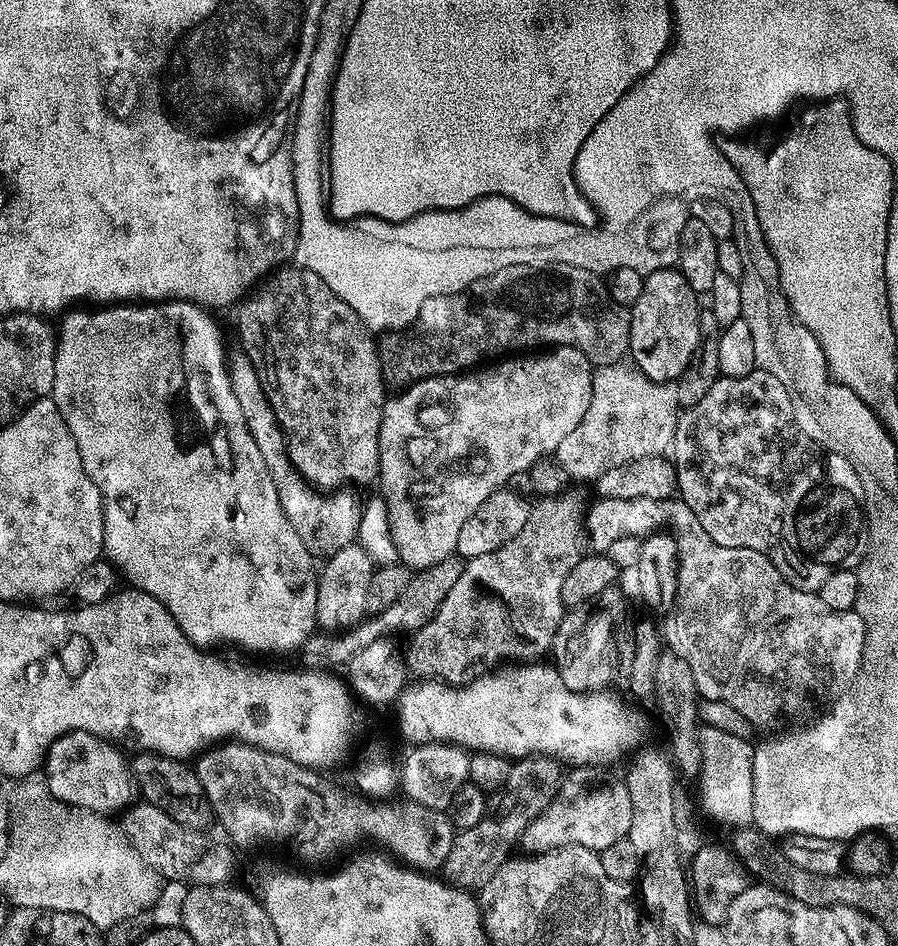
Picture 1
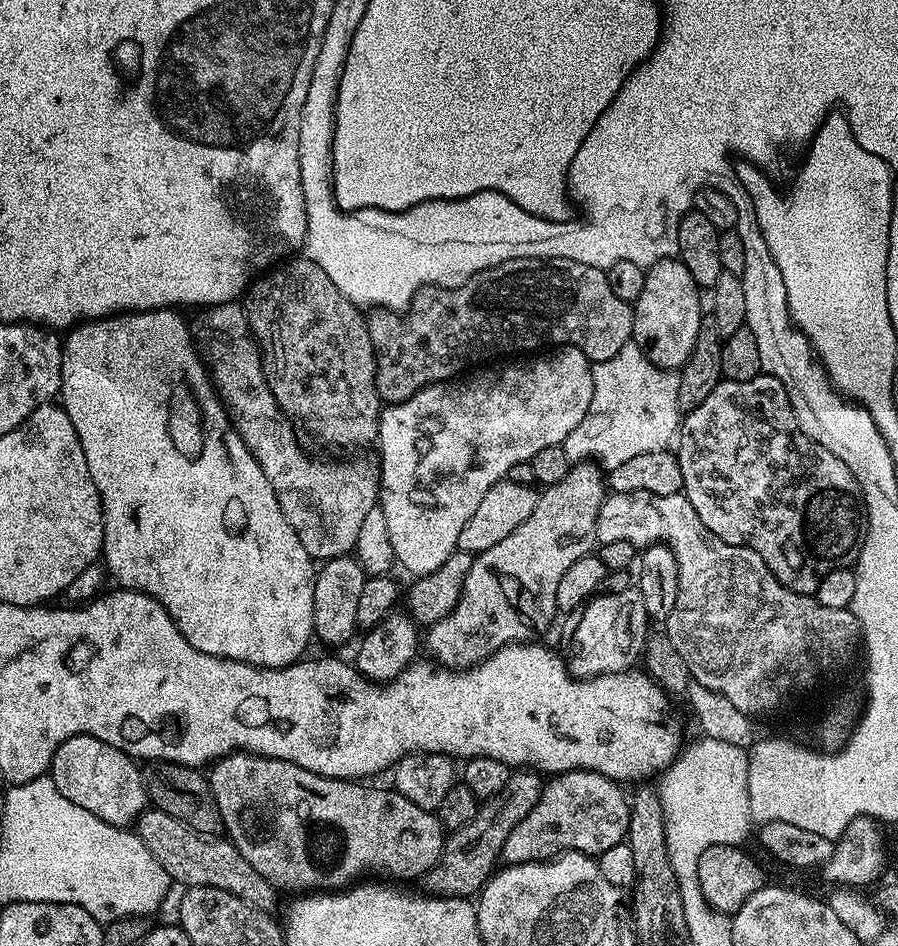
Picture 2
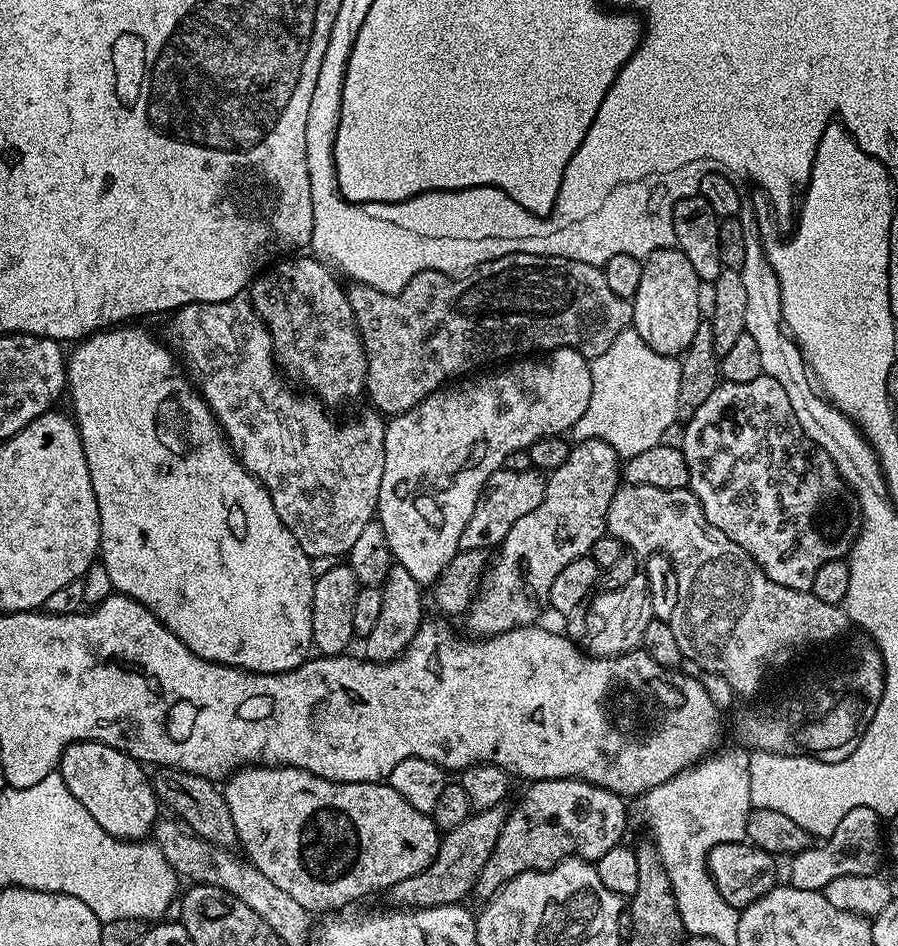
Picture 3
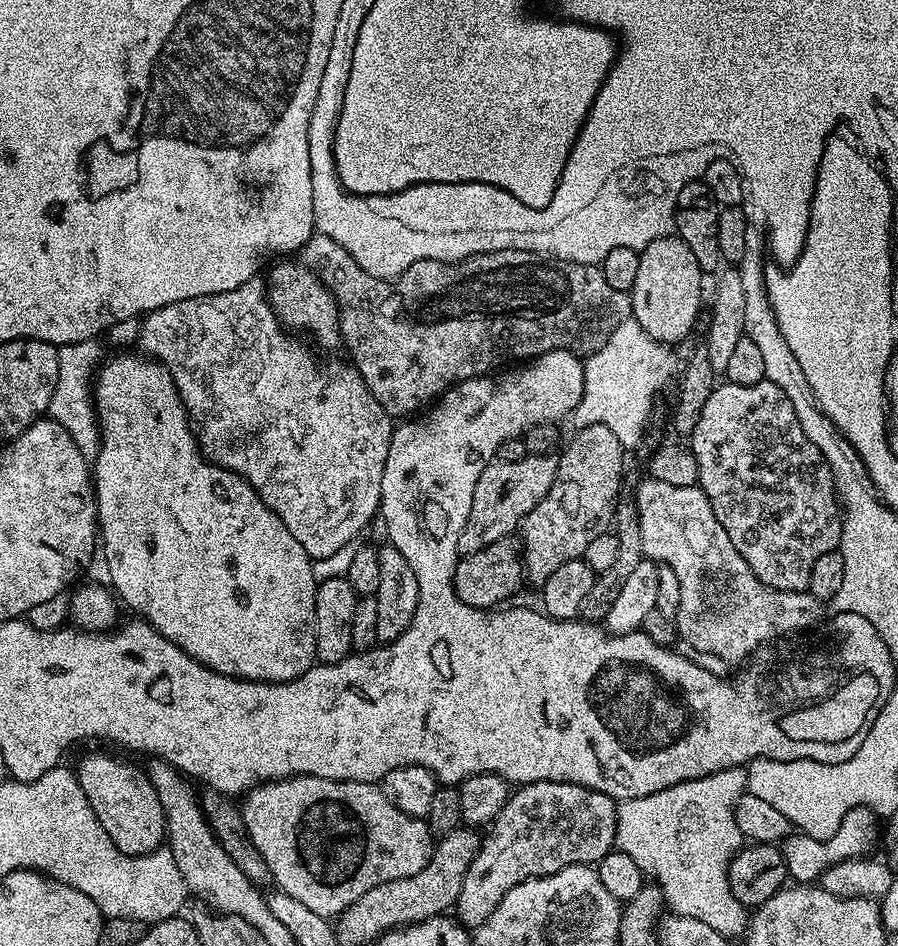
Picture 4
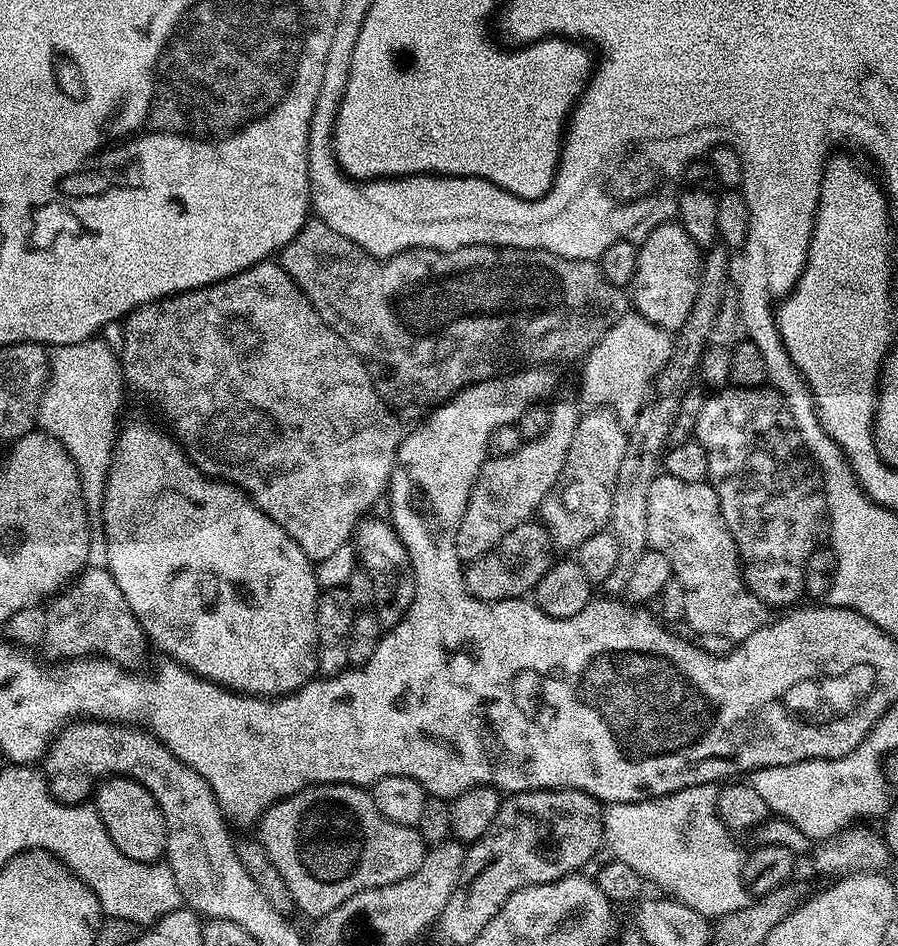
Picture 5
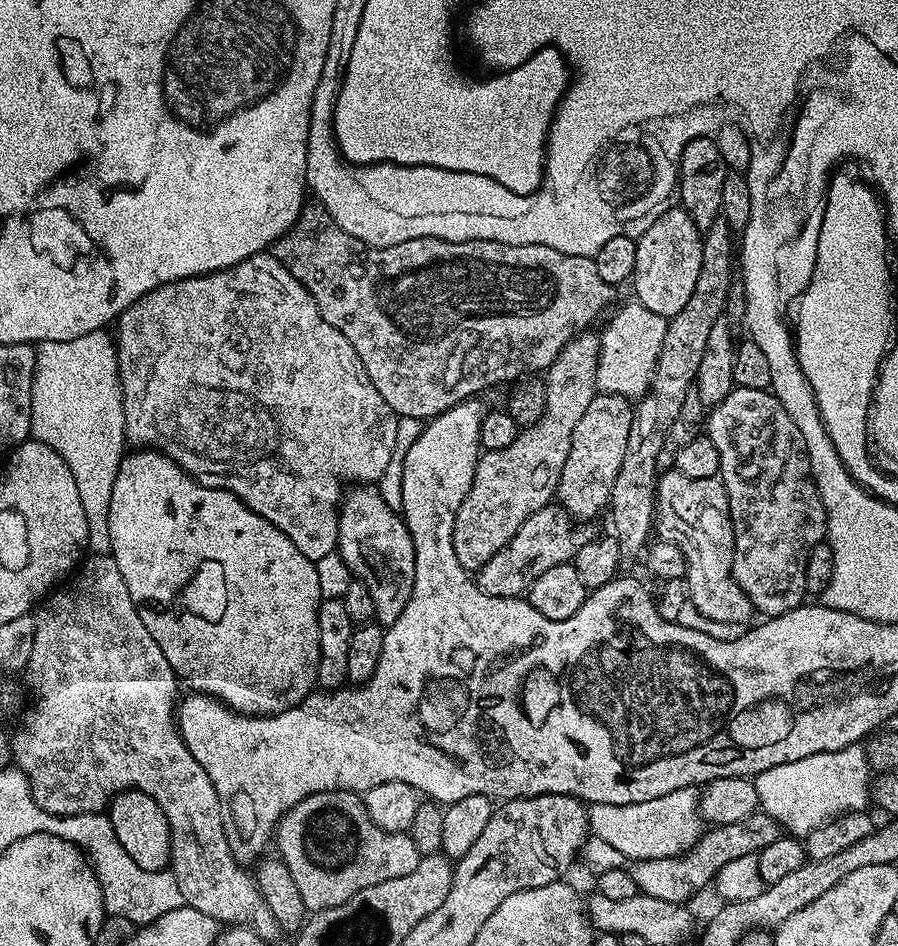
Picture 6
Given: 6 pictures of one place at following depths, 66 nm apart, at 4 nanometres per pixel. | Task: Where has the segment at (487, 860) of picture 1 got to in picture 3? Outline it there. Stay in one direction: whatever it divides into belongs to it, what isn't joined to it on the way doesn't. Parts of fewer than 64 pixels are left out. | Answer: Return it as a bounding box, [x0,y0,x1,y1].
[387,804,509,908]

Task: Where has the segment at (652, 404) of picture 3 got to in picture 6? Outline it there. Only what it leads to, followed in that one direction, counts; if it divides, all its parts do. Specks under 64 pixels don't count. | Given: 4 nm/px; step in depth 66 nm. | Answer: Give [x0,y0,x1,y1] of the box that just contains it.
[597,300,667,400]

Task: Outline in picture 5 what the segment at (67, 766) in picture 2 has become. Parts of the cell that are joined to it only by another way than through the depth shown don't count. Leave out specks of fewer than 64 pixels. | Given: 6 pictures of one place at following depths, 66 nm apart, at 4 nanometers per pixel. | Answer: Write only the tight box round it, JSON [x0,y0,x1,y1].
[94,776,168,864]

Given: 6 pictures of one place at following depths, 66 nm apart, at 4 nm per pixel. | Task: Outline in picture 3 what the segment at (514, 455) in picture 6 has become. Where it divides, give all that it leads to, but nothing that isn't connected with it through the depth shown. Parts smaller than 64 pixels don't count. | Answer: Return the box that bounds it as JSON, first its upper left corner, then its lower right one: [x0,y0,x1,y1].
[460,467,546,550]

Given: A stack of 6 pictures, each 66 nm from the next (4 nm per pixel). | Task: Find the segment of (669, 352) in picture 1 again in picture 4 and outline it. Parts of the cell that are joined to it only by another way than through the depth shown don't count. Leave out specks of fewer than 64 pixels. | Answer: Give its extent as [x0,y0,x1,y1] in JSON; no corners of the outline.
[631,234,705,346]

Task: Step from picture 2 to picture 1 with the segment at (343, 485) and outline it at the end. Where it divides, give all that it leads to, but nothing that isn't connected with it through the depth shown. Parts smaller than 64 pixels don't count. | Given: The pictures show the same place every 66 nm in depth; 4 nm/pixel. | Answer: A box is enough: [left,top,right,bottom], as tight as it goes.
[226,354,361,558]

